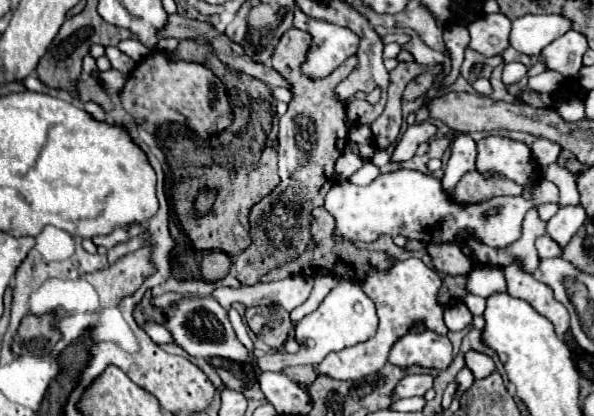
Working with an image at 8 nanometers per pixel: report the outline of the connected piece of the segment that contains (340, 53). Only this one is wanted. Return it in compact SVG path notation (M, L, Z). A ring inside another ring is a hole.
M310 20L306 30L312 36L312 46L300 68L310 80L330 76L344 58L356 54L358 50L360 39L348 28Z

